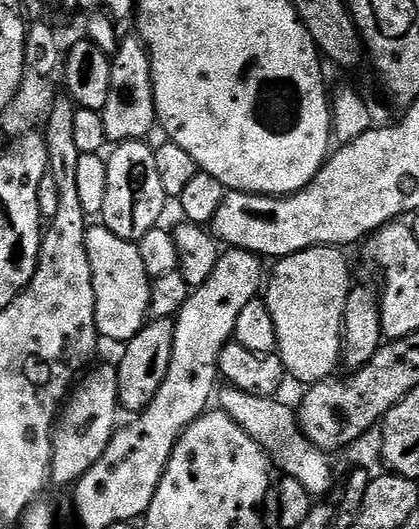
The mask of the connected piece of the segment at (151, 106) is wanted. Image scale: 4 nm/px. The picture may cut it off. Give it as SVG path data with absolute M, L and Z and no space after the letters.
M124 35L120 39L115 55L111 57L109 96L105 98L102 114L108 141L116 145L124 144L126 140L143 140L157 123L151 56L147 53L147 45L138 35Z

